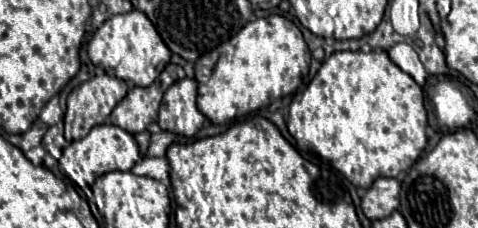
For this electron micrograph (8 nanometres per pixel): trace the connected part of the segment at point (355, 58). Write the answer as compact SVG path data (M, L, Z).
M374 49L370 53L362 51L336 51L332 53L310 85L294 95L288 113L288 131L296 139L298 149L316 151L320 157L328 159L334 169L338 169L352 185L370 187L378 177L398 177L398 173L408 171L426 147L426 107L424 93L420 85L394 65L386 51Z

